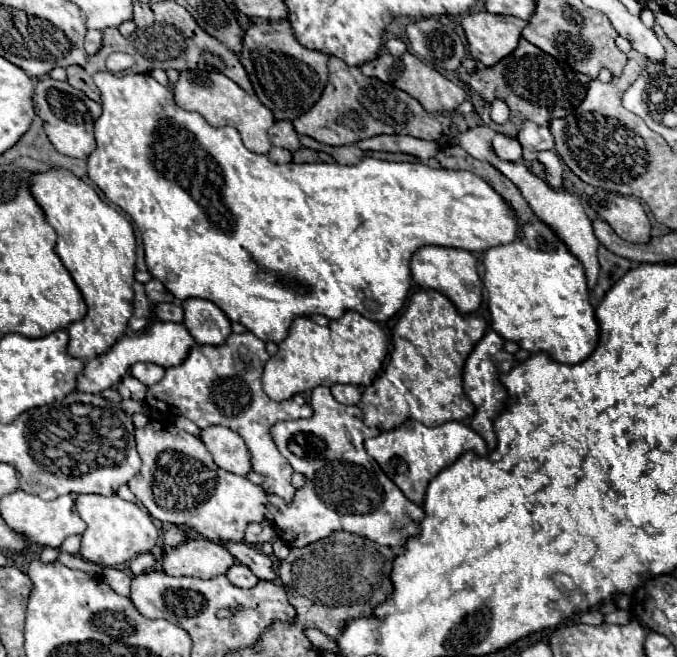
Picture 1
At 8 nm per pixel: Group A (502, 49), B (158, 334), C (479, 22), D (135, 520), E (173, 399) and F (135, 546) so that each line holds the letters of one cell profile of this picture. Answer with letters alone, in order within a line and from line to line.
A C
B
D F
E

